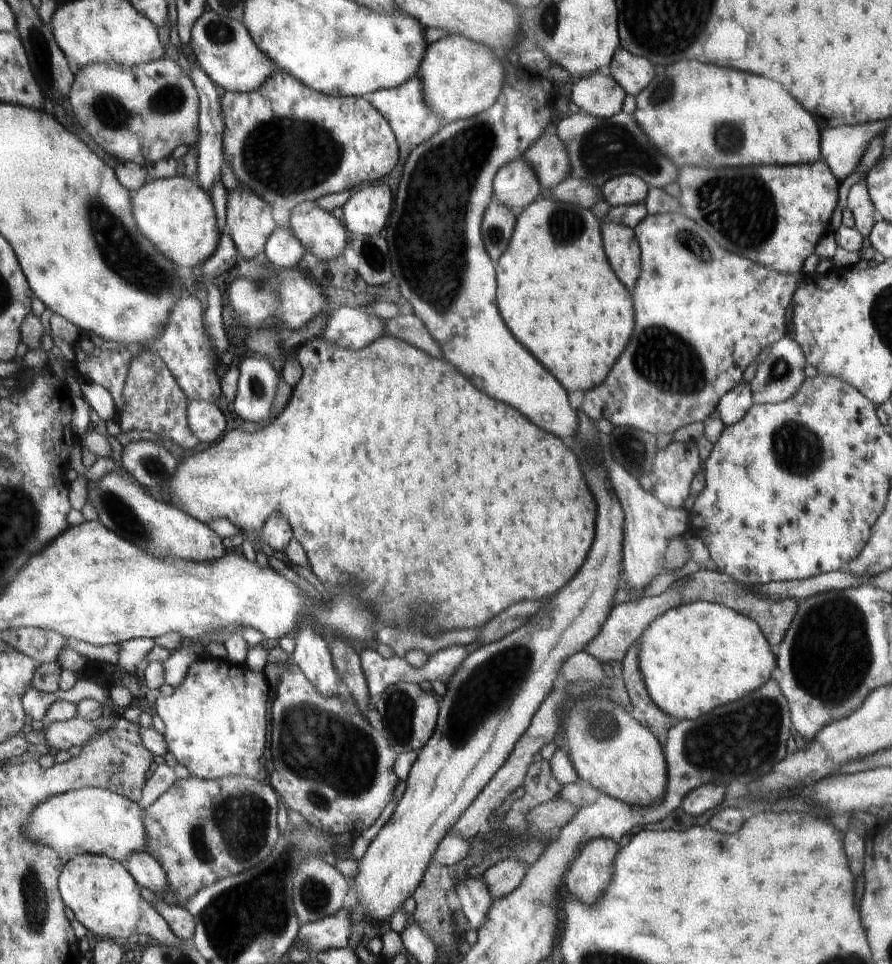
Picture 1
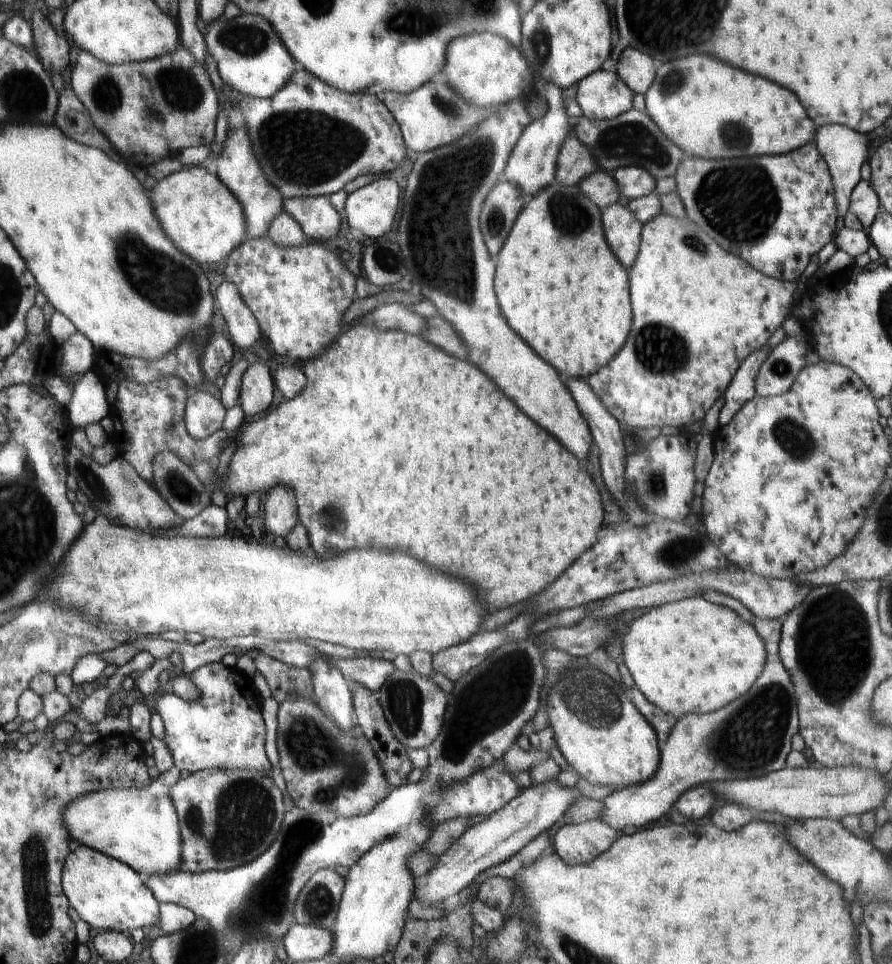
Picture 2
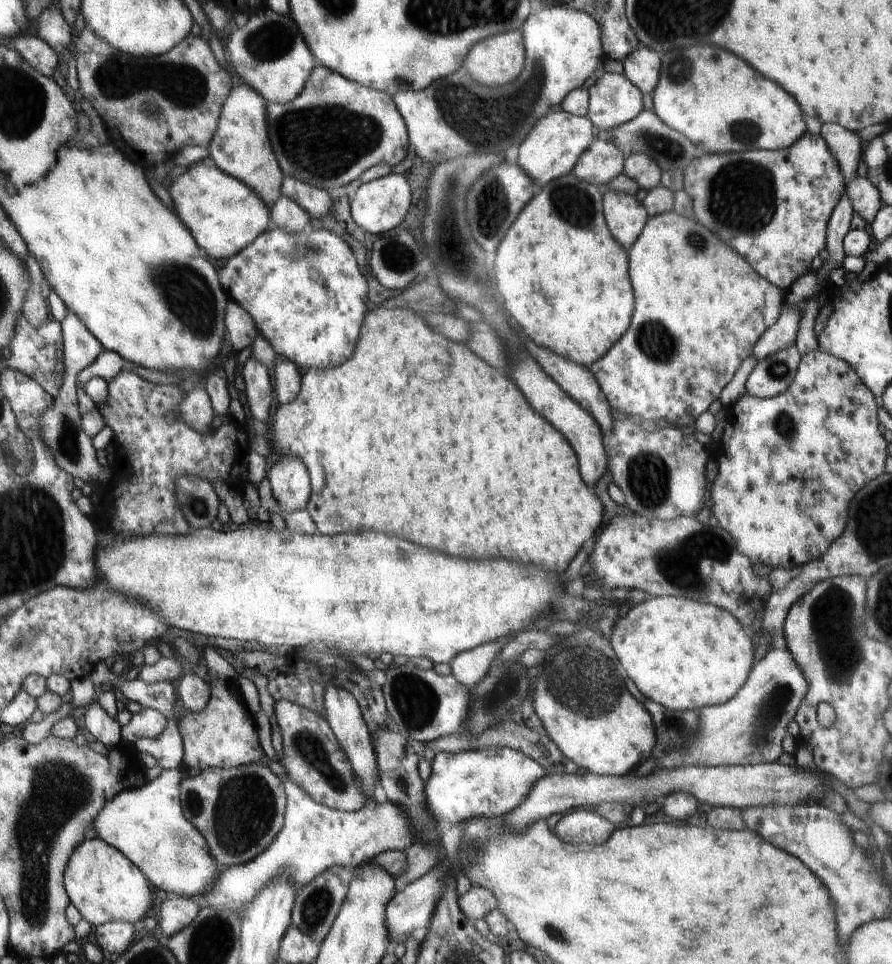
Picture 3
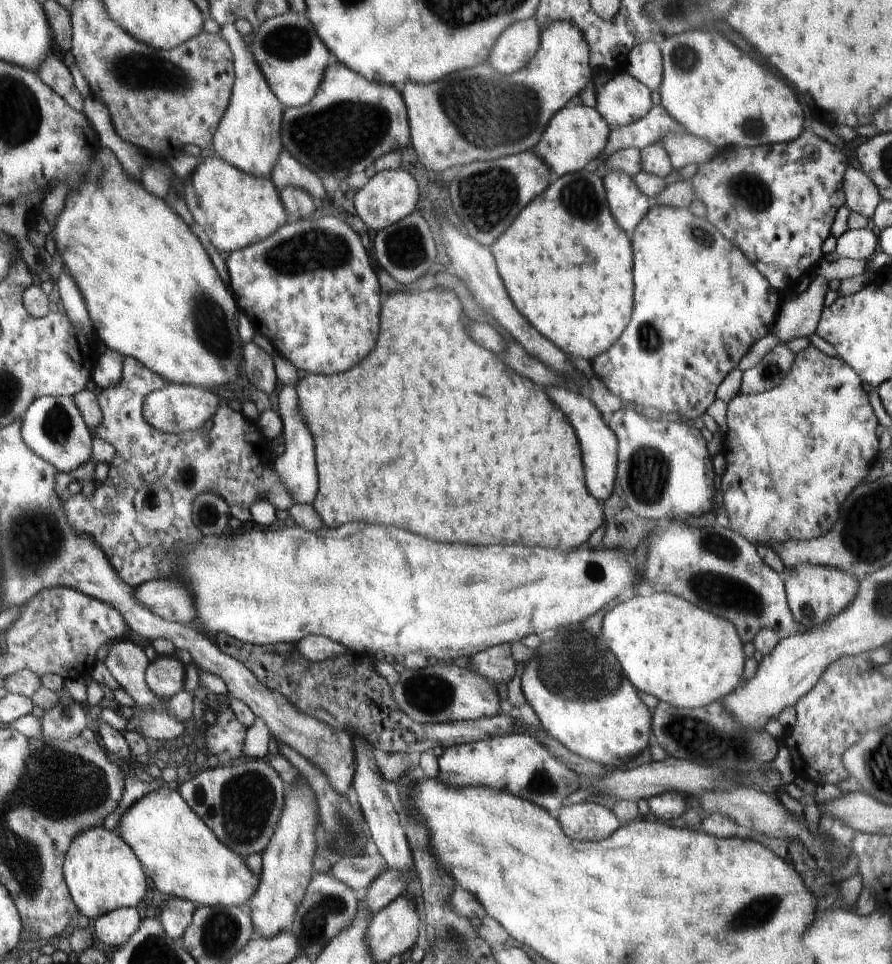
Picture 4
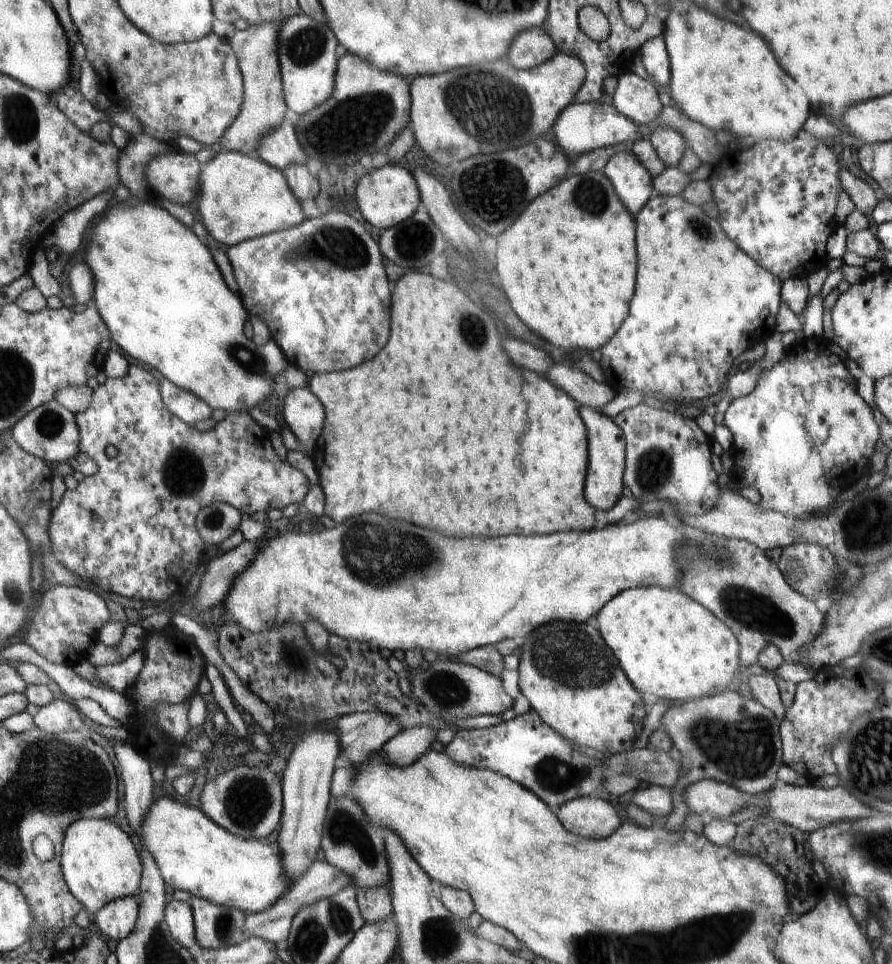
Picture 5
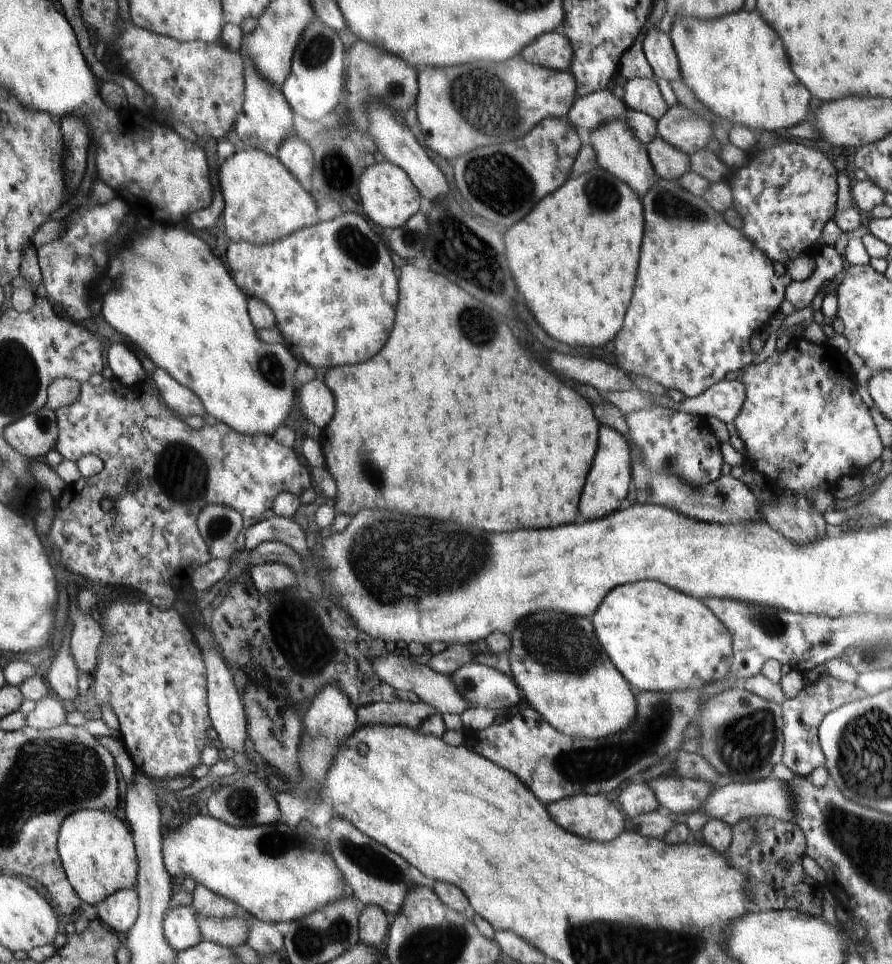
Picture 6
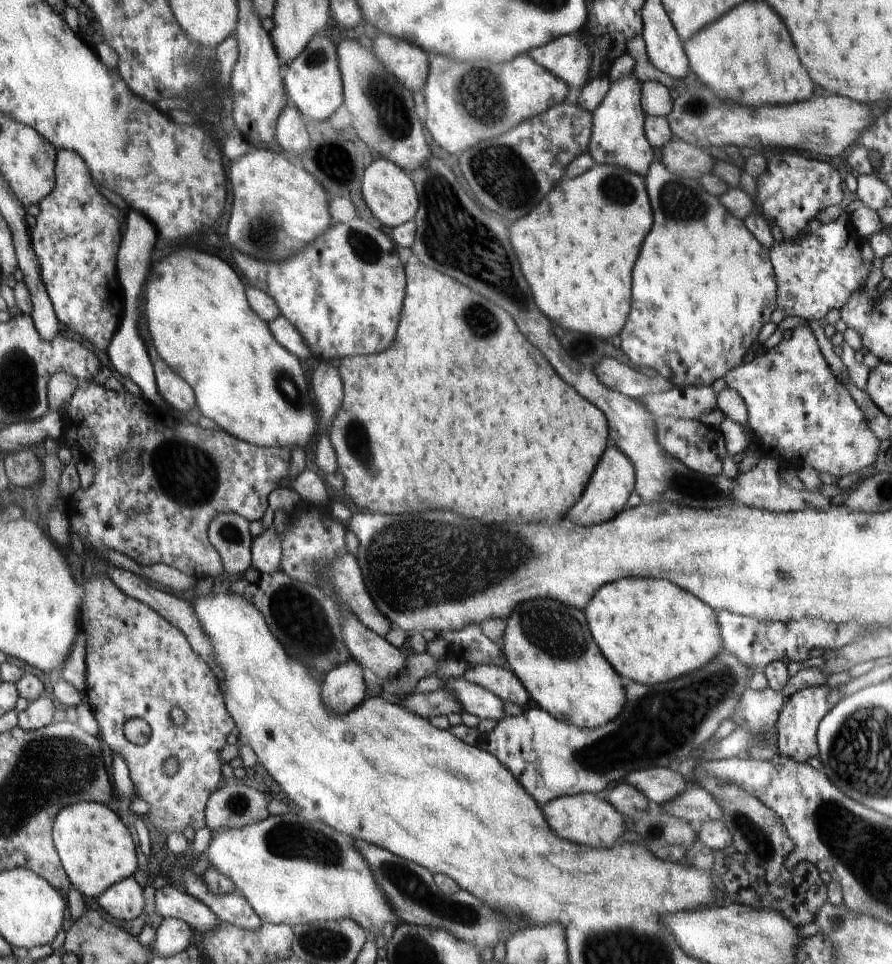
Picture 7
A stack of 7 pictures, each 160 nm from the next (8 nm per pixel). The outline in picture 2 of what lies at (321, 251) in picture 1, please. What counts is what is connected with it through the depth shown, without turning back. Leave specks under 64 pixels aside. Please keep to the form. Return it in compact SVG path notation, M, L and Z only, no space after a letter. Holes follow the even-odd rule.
M284 198L284 212L302 226L304 235L311 241L330 240L340 230L340 216L328 198Z

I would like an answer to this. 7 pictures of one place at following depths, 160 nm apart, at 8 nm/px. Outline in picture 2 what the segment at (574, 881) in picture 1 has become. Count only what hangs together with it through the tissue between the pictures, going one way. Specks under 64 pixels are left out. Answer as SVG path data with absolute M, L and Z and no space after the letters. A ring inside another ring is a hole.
M602 819L587 820L577 825L566 823L557 830L554 836L554 852L568 866L583 865L606 853L616 841L616 836L618 836L616 830Z

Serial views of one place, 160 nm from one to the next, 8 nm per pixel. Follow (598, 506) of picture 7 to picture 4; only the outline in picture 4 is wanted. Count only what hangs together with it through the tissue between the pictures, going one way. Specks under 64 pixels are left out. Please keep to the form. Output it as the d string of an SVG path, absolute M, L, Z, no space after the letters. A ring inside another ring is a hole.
M552 385L546 390L552 402L556 400L560 410L568 414L568 420L572 422L572 428L576 430L576 438L580 438L580 446L584 446L584 466L588 466L588 490L601 501L606 500L612 492L614 478L618 476L619 439L616 438L615 431L606 426L602 414L586 393L558 385Z

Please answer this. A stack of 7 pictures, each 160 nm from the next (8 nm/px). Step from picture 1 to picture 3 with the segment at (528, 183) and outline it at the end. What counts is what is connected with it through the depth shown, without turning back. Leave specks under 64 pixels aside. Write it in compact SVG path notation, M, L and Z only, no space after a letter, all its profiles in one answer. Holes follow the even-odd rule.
M552 109L551 113L545 114L535 124L532 132L527 134L527 137L518 144L516 148L516 160L518 164L531 177L535 183L536 190L540 186L559 179L568 173L572 173L576 161L582 157L584 152L596 138L598 130L591 119L579 117L573 114L568 114L564 109Z

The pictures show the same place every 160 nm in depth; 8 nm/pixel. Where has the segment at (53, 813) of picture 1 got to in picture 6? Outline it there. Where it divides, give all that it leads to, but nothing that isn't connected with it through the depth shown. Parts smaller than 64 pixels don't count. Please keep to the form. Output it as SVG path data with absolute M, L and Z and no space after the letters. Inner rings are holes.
M197 813L185 817L176 828L168 828L168 836L164 838L164 862L167 863L168 874L172 878L190 876L196 885L235 902L246 914L265 923L285 926L290 921L302 918L314 910L343 899L342 880L339 868L329 853L325 839L314 837L315 830L306 824L288 827L281 818L275 825L252 825L233 827L228 823L215 819L212 815Z

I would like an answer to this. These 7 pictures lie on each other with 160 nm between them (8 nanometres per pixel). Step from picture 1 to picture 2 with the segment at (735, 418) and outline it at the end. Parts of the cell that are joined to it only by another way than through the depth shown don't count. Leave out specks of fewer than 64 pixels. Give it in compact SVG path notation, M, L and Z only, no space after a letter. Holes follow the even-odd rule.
M764 347L759 353L749 355L727 386L724 393L724 405L719 413L719 425L725 425L755 395L755 378L759 368L770 350Z

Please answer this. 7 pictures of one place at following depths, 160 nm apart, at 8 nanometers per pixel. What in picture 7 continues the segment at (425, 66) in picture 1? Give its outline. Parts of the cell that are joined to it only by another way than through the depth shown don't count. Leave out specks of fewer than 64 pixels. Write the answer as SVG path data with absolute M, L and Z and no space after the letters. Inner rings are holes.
M575 34L555 38L547 45L532 49L528 55L572 88L591 84L593 56L586 42Z

